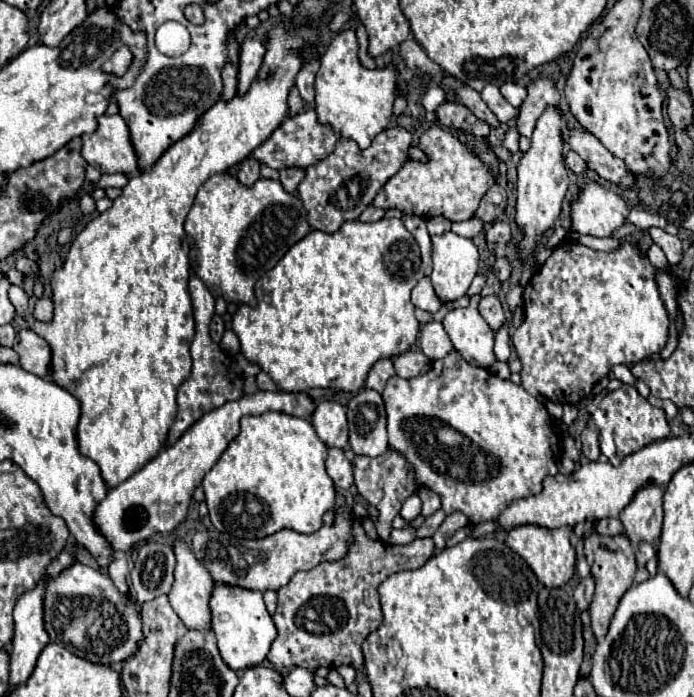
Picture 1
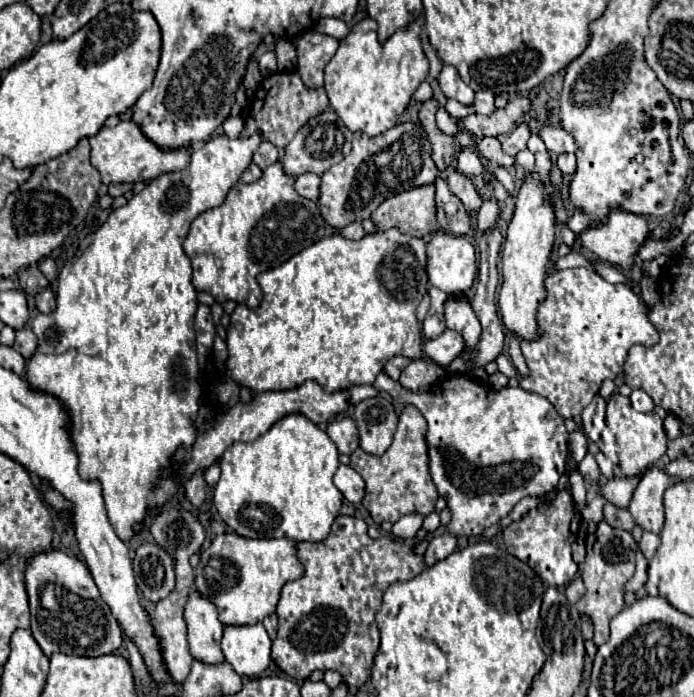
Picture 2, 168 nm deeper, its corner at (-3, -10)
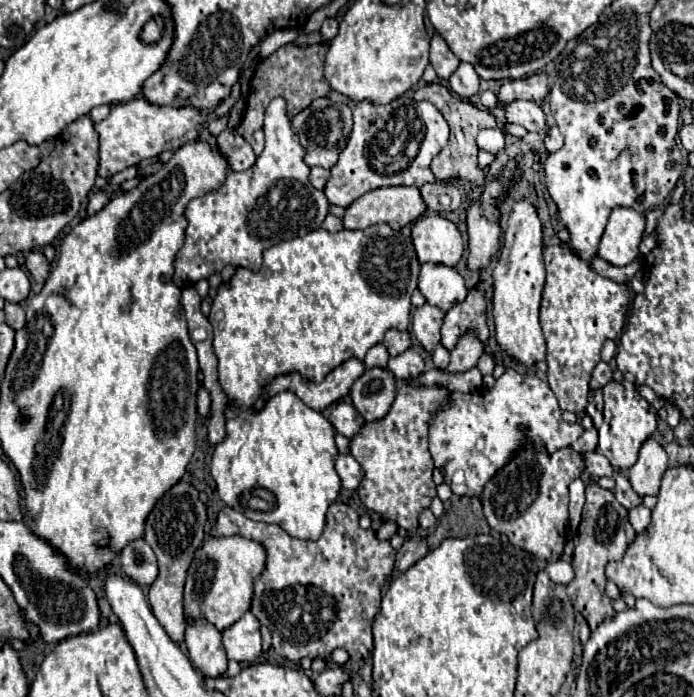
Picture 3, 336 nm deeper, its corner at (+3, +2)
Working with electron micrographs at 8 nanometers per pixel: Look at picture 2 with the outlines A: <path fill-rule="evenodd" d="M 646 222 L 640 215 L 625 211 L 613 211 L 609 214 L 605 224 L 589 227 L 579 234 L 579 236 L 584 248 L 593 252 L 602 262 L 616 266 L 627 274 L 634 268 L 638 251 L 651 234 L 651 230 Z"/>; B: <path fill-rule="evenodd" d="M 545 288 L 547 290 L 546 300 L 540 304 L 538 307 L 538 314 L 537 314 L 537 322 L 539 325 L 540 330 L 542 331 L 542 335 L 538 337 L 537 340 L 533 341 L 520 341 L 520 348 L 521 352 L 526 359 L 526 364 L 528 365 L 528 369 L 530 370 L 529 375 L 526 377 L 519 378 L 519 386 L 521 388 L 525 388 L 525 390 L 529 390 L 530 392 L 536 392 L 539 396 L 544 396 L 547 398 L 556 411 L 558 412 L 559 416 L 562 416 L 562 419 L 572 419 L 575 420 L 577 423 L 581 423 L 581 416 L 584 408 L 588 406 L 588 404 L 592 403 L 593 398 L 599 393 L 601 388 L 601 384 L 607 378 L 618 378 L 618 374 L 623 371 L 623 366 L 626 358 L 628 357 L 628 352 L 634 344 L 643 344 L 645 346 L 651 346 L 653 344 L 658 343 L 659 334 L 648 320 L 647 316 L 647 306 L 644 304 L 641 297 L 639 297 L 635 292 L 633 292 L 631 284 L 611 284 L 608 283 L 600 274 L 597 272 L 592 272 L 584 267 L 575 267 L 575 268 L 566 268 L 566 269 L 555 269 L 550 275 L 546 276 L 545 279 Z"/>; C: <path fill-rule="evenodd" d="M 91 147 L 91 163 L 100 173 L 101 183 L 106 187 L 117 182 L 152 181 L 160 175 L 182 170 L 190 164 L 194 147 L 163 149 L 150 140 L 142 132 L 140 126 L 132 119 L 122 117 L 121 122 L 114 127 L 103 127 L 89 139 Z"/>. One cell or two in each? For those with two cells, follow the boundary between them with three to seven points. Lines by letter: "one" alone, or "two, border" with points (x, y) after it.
A: one
B: one
C: one

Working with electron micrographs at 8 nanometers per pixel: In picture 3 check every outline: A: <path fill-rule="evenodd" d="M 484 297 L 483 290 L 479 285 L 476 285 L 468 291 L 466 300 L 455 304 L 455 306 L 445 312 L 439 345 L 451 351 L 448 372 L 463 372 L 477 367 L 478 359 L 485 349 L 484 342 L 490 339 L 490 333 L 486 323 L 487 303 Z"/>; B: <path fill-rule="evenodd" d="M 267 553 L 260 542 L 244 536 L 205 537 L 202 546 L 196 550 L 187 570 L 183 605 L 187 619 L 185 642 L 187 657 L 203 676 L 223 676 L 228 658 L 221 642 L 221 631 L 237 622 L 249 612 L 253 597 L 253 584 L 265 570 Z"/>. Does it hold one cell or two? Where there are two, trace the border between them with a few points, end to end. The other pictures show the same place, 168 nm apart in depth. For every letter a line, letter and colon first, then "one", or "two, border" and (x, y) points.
A: two, border (483, 343), (476, 333), (469, 329), (457, 341), (451, 351)
B: two, border (187, 619), (201, 616), (221, 630)

